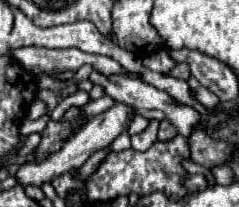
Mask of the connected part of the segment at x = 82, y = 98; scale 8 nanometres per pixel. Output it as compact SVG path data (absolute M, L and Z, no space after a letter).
M78 89L76 93L72 93L72 95L68 95L68 97L64 97L56 107L54 107L54 111L50 113L50 121L58 121L58 117L62 117L62 113L66 113L66 109L70 109L70 105L86 105L88 103L88 93L86 91L82 91L82 89Z

